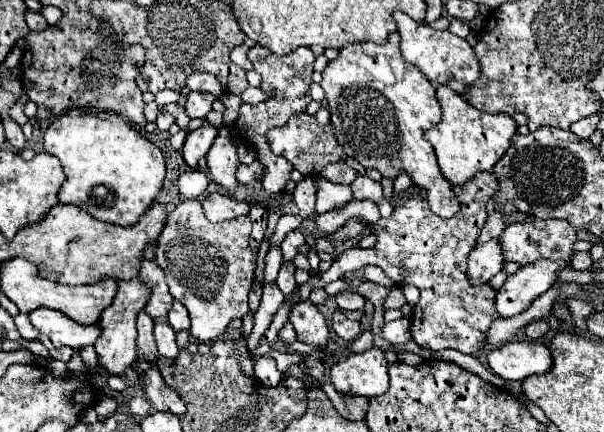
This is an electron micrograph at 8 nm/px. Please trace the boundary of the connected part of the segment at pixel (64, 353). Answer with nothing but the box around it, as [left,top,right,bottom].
[39,334,73,362]

